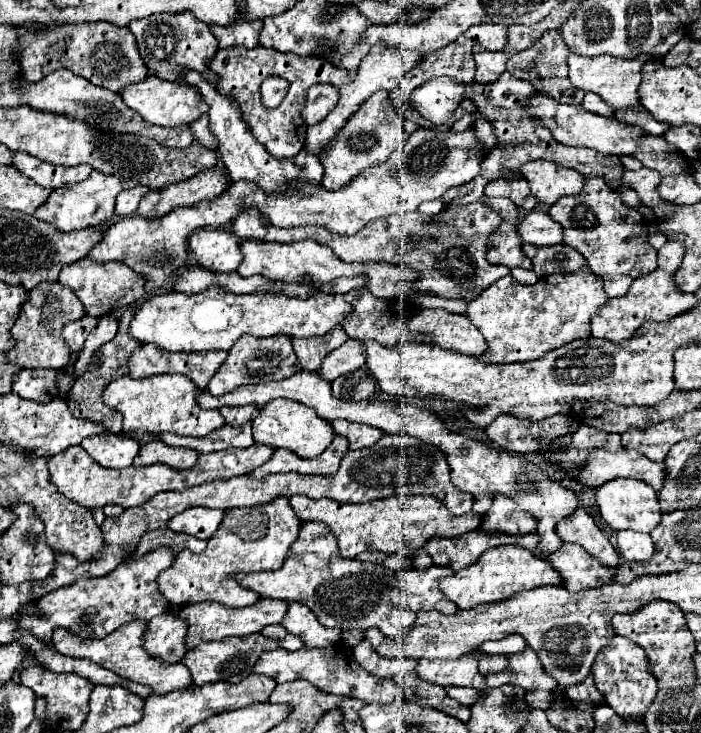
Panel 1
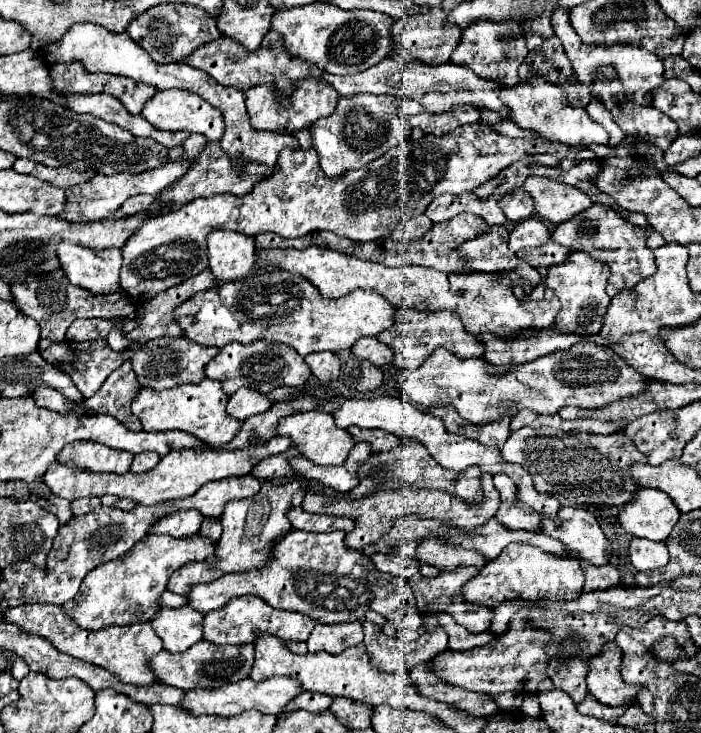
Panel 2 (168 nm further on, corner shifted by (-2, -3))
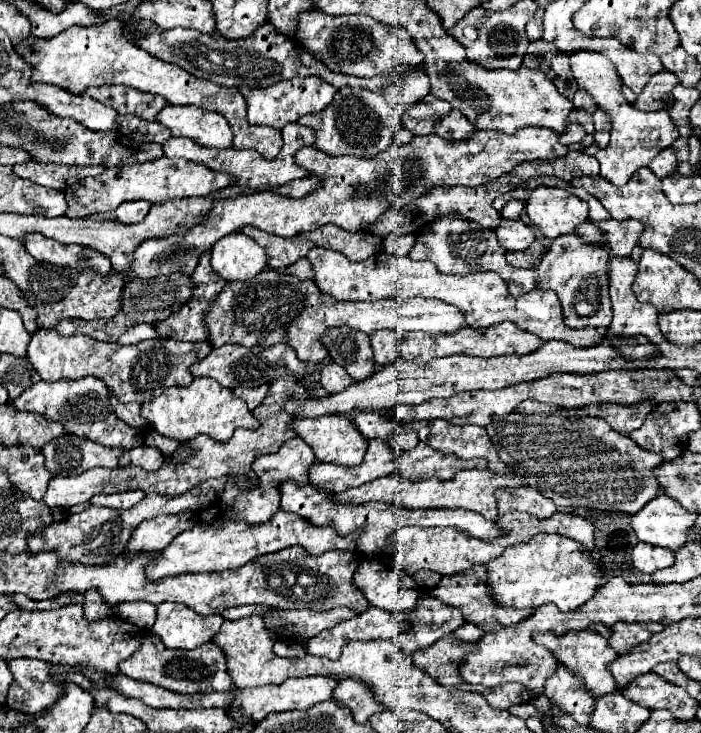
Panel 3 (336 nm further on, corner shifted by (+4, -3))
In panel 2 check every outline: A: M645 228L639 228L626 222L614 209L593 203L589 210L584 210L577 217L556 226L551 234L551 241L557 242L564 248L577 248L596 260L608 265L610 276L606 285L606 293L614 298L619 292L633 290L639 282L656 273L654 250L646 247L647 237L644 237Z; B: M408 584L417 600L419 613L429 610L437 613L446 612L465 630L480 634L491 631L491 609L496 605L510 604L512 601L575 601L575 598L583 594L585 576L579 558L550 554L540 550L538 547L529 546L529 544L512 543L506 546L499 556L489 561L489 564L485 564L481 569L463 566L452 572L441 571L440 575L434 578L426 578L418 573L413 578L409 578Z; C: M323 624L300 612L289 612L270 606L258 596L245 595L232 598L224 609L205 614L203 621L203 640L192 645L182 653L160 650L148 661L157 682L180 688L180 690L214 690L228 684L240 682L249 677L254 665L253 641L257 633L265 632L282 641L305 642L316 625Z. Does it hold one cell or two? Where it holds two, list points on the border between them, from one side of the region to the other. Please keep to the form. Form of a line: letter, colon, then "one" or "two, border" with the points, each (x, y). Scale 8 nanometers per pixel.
A: one
B: two, border (480, 569), (463, 586), (462, 593), (470, 602), (487, 606), (490, 609)
C: two, border (203, 639), (216, 644), (252, 643)

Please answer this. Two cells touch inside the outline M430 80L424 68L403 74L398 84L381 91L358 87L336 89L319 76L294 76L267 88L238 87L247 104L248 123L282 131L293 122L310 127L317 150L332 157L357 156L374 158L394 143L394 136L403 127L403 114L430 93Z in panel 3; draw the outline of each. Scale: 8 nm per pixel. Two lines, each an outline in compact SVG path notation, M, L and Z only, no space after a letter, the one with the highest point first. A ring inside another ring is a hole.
M424 68L403 74L398 84L381 91L370 91L358 87L337 89L334 99L322 112L302 116L297 123L310 127L314 133L317 150L332 157L357 156L374 158L394 143L394 136L403 127L403 114L410 105L415 105L430 93L430 80Z
M294 76L267 88L242 86L238 87L238 91L246 100L248 123L282 131L284 127L297 122L302 116L322 112L334 99L337 89L319 76Z

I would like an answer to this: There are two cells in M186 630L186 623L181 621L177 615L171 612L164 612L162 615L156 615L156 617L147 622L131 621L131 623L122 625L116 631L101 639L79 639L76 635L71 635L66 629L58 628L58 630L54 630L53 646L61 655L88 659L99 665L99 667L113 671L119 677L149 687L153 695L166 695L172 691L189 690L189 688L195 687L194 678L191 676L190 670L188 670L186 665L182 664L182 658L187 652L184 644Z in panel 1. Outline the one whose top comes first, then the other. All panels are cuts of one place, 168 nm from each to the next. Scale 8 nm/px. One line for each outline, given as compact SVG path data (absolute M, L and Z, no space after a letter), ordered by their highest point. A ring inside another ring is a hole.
M164 612L147 621L143 650L165 664L181 663L187 649L184 644L187 625L177 615Z
M131 621L131 623L122 625L116 631L109 633L106 637L85 640L71 635L66 629L58 628L58 630L54 630L53 646L61 655L88 659L99 667L113 671L119 677L149 687L153 695L166 695L172 691L189 690L189 688L195 687L190 670L182 662L165 664L147 655L146 651L143 650L143 633L146 627L147 622L145 621Z

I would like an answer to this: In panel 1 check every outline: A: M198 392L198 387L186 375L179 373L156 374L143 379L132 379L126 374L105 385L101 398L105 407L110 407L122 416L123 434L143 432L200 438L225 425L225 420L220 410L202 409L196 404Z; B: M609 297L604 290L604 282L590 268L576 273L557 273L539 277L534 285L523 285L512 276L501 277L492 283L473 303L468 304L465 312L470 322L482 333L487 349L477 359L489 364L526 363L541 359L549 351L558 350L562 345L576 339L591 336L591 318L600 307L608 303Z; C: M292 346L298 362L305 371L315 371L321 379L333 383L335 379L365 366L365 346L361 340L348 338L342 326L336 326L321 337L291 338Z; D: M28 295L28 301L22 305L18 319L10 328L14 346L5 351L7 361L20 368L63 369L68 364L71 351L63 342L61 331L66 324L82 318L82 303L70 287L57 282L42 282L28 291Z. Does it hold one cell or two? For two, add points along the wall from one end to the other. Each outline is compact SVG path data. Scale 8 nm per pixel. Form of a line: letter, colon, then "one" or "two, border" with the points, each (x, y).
A: one
B: one
C: two, border (349, 338), (334, 348), (321, 361), (317, 371)
D: one

